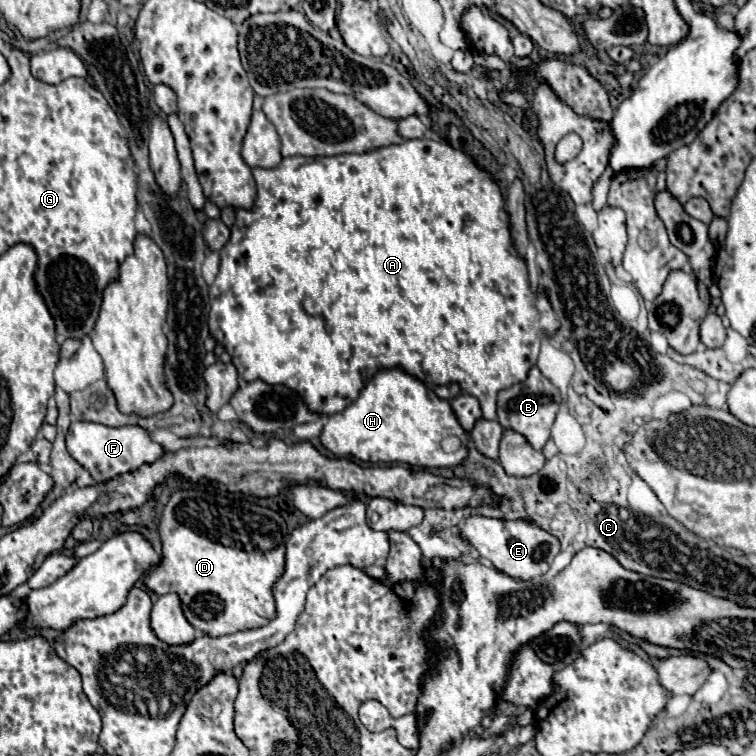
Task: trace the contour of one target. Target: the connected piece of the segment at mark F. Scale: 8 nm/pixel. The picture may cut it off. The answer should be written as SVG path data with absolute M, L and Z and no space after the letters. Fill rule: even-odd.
M72 422L66 434L66 446L74 460L78 460L94 480L110 480L122 472L136 470L144 462L152 462L162 456L160 444L152 442L150 434L138 426L124 428L108 428L104 424L94 422Z

